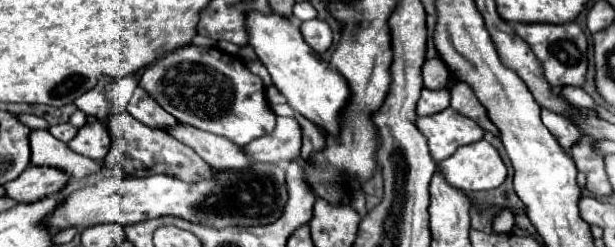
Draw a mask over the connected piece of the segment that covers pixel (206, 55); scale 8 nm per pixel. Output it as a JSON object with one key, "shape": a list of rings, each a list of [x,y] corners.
{"shape":[[[182,46],[146,68],[140,86],[178,122],[224,136],[238,146],[270,134],[276,126],[276,114],[268,106],[262,78],[252,74],[238,56],[218,48]]]}

